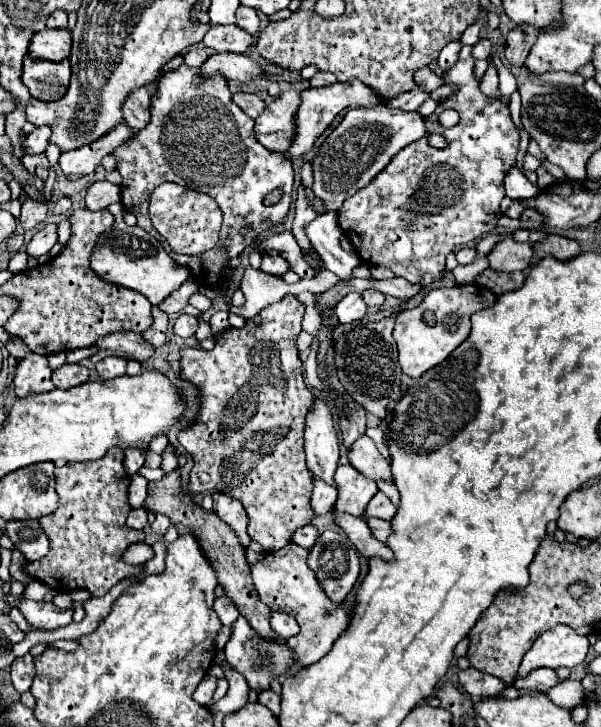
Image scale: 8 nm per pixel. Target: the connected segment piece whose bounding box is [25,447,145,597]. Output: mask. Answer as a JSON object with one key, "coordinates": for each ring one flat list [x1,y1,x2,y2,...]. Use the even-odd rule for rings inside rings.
{"coordinates":[[113,447,107,451,103,459,97,461,87,461,87,463,65,463,63,467,55,469,57,477,57,495,59,495,59,507,55,513,41,517,39,523,45,529,47,537,51,539,51,551,39,561,27,563,25,571,35,577,41,583,47,583,55,591,67,593,69,589,87,589,93,597,103,597,109,593,113,585,117,585,121,579,129,575,137,575,141,569,127,565,119,561,121,553,131,545,131,543,141,543,145,541,143,531,135,531,125,525,127,513,131,511,127,503,127,487,129,487,129,475,123,467,123,451]]}

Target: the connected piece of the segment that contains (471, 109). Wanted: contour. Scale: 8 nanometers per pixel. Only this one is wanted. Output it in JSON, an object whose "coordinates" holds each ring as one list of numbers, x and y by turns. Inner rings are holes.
{"coordinates":[[463,45,459,61,447,73,447,83,457,85,459,91,439,103,439,107,427,117,429,135,443,135,447,147,435,149,429,145,427,135,421,137,419,141,411,143,411,147,399,151,399,155,391,159,391,165,387,165,387,171,383,171,383,175,377,175,367,187,363,187,363,191,357,191,355,195,351,195,351,199,345,199,343,207,337,211,339,225,363,263,383,265,391,269,395,277,403,277,411,283,429,285,431,281,441,279,445,257,451,251,475,241,485,233,491,233,497,227,501,219,499,203,505,197,503,177,515,165,515,157,519,151,519,131,511,121,507,103,501,103,495,97,487,97,479,91,479,81,473,77,475,59,471,51,473,45],[445,109,459,111,461,119,455,127,445,129,439,123,439,113]]}

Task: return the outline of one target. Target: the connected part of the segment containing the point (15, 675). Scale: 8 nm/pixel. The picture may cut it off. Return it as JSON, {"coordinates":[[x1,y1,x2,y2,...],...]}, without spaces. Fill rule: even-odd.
{"coordinates":[[31,653,23,655,23,657,17,657,11,665,11,681,13,681,13,687,19,691,19,693,25,693,29,691,31,687,31,681,35,677,35,657]]}

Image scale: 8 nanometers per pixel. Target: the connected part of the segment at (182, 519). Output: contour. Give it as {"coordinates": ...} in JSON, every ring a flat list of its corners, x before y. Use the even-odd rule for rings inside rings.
{"coordinates":[[167,473,161,481,151,481,147,487,147,499,145,499,145,507,155,511,155,513,163,513,167,515,173,523,181,523,191,527,191,531,195,533,195,537,199,539,199,543,203,543,203,551,207,553,207,557,211,559,211,565,217,571,219,577,219,585,225,587,227,597,231,597,235,601,235,605,239,607,241,615,247,617,247,621,251,623,251,627,263,637,263,639,277,639,277,635,271,631,269,625,269,607,265,603,259,601,259,597,255,595,255,587,253,587,253,579,251,579,251,569,249,563,245,561,245,549,239,543,239,537,235,535,235,531,231,531,231,527,227,527,227,523,223,523,215,513,201,509,199,505,195,505,193,497,187,495,183,491,183,485,179,481,179,473]]}

